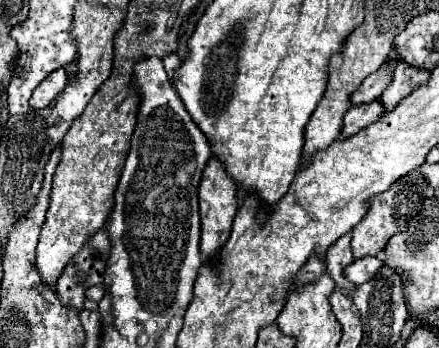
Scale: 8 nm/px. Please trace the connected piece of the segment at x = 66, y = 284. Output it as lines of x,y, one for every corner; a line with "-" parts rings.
105,226
97,230
85,248
69,260
65,266
65,272
61,274
61,280
57,280
57,296
63,304
83,310
85,290
103,282
105,272
105,260
109,258
109,234
105,232

